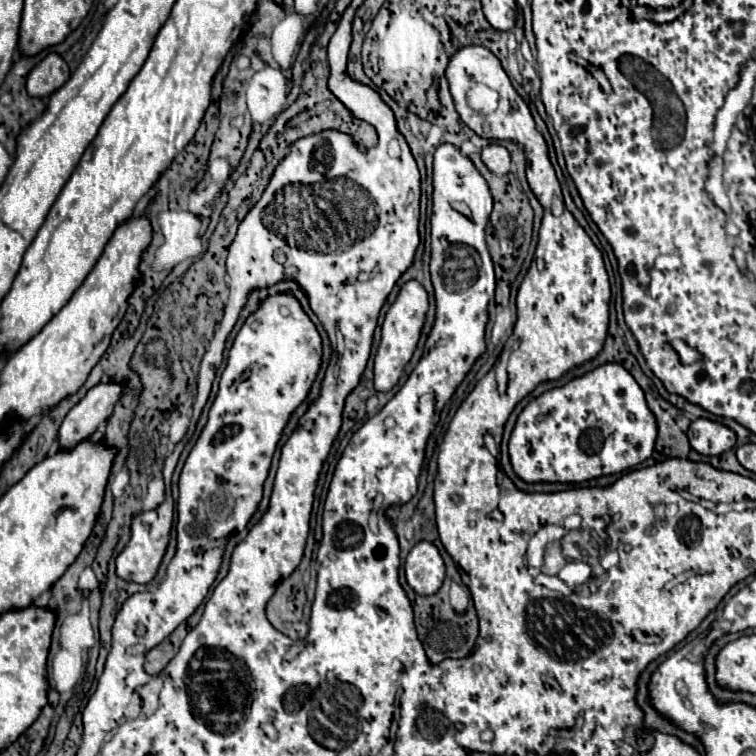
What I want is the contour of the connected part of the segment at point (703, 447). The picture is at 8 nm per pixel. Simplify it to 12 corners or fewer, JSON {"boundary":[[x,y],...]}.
{"boundary":[[698,418],[688,440],[696,452],[716,456],[734,448],[736,434]]}

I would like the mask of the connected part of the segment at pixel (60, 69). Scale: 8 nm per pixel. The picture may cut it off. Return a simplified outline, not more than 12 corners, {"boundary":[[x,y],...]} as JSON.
{"boundary":[[48,54],[28,74],[28,94],[46,98],[70,78],[68,64]]}

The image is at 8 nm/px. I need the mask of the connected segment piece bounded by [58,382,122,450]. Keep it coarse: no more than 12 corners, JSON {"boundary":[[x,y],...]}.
{"boundary":[[104,382],[66,414],[58,448],[70,450],[102,428],[122,386]]}

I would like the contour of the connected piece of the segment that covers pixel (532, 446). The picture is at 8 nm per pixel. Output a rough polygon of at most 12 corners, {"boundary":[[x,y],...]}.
{"boundary":[[606,362],[528,402],[524,482],[584,482],[652,456],[656,418]]}

